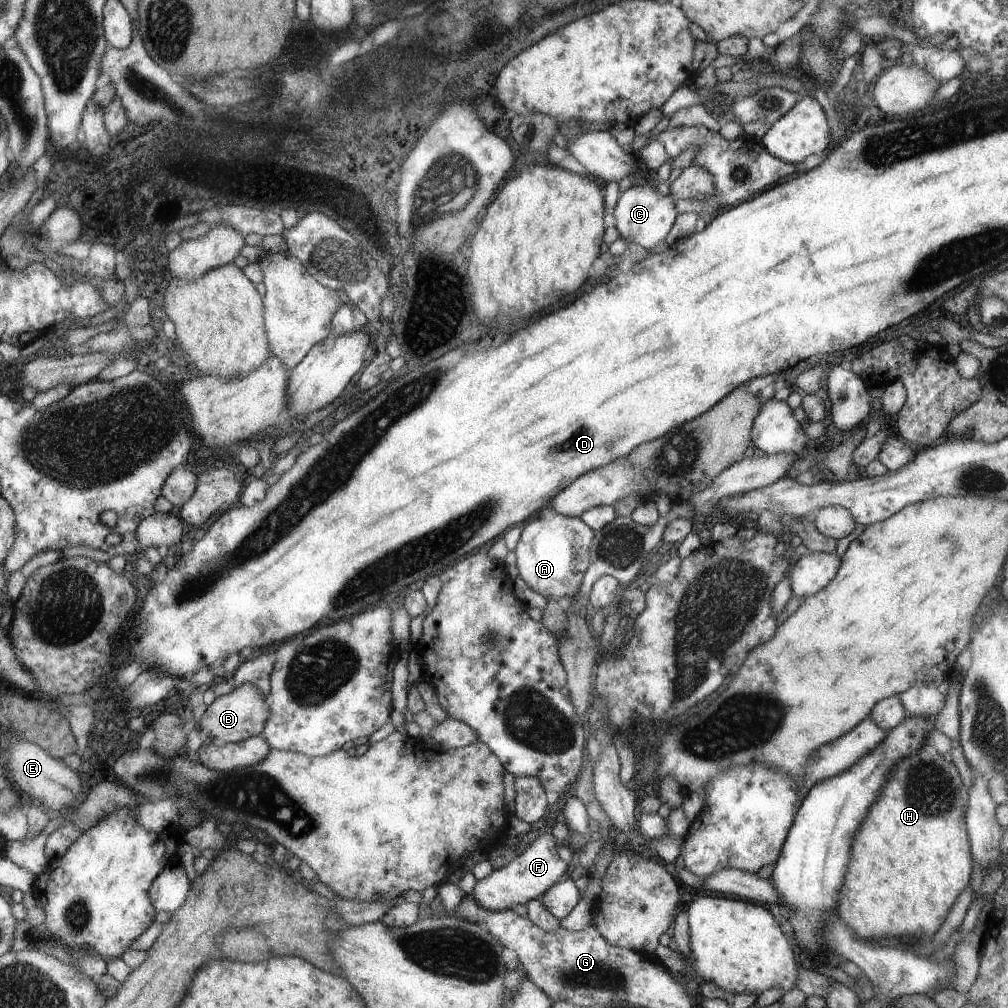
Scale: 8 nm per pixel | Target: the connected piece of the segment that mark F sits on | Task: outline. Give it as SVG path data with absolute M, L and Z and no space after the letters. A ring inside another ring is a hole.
M557 799L557 800L556 800L556 801L554 801L554 802L550 802L550 801L549 801L549 808L548 808L548 809L547 809L547 814L546 814L546 815L545 815L545 816L544 816L544 818L543 818L543 820L542 820L542 821L541 821L541 822L540 822L540 824L539 824L539 825L537 825L537 826L535 826L535 828L537 828L537 827L539 827L539 826L540 826L540 829L541 829L541 830L543 830L543 829L544 829L544 828L545 828L545 827L548 827L548 828L549 828L549 829L548 829L548 832L546 832L546 833L545 833L545 834L542 834L542 836L541 836L541 835L540 835L540 836L539 836L539 837L538 837L538 838L537 838L537 839L536 839L536 840L534 840L534 841L533 841L533 843L532 843L532 844L530 844L530 846L529 846L529 847L528 847L528 848L527 848L527 849L526 849L526 850L525 850L525 851L524 851L524 852L523 852L523 853L520 853L520 854L519 854L519 855L518 855L518 856L516 856L516 857L514 857L514 858L513 858L513 859L512 859L512 860L511 860L511 861L510 861L510 862L509 862L509 863L508 863L508 864L507 864L507 865L506 865L506 866L505 866L505 867L502 867L502 868L500 868L500 869L499 869L499 870L495 870L495 869L494 869L494 870L493 870L493 872L492 872L492 873L491 873L491 874L490 874L490 875L489 875L489 876L488 876L488 877L486 877L486 878L484 878L484 879L482 879L482 880L481 880L481 881L478 881L478 882L477 882L477 883L476 883L476 886L475 886L475 889L474 889L474 890L473 890L473 892L472 892L472 894L470 894L470 895L472 895L472 896L473 896L473 897L474 897L474 898L475 898L475 901L476 901L476 902L478 902L478 904L480 904L480 906L481 906L481 907L484 907L484 908L487 908L487 909L488 909L488 910L491 910L491 911L505 911L505 910L508 910L508 909L511 909L511 908L512 908L512 906L514 906L514 905L516 905L516 904L525 904L525 905L526 905L526 904L527 904L527 902L530 902L530 901L531 901L531 900L534 900L534 899L539 899L539 898L540 898L540 896L542 896L542 895L543 895L543 894L544 894L544 893L545 893L545 892L546 892L546 891L547 891L547 890L548 890L548 889L549 889L549 888L550 888L550 887L551 887L551 886L554 886L554 884L556 884L556 883L557 883L557 882L560 882L560 881L562 881L562 880L564 880L564 881L565 881L565 880L566 880L566 879L568 879L568 877L567 877L567 876L566 876L566 870L568 870L568 864L567 864L567 863L566 863L566 862L565 862L565 861L564 861L564 860L562 860L562 858L560 858L560 856L559 856L559 855L558 855L558 853L557 853L557 851L556 851L556 849L557 849L557 848L558 848L558 846L559 846L559 845L560 845L560 844L559 844L559 842L558 842L558 841L557 841L557 840L556 840L556 838L554 838L554 836L553 836L553 834L552 834L552 833L551 833L551 832L550 832L550 831L549 831L549 830L550 830L550 828L551 828L551 826L552 826L552 823L554 823L554 822L556 822L556 820L555 820L555 818L556 818L556 816L557 816L557 815L556 815L556 814L555 814L555 812L556 812L556 811L557 811L557 810L558 810L558 809L559 809L559 805L558 805L558 799Z

